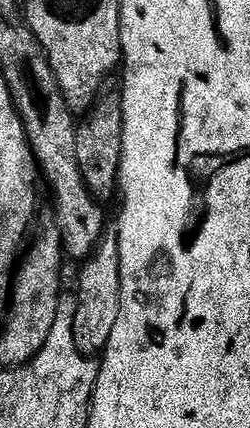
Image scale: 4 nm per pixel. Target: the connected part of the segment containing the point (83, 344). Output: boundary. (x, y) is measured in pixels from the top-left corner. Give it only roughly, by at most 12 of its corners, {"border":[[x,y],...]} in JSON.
{"border":[[100,237],[74,289],[74,342],[103,353],[122,306],[120,242]]}

